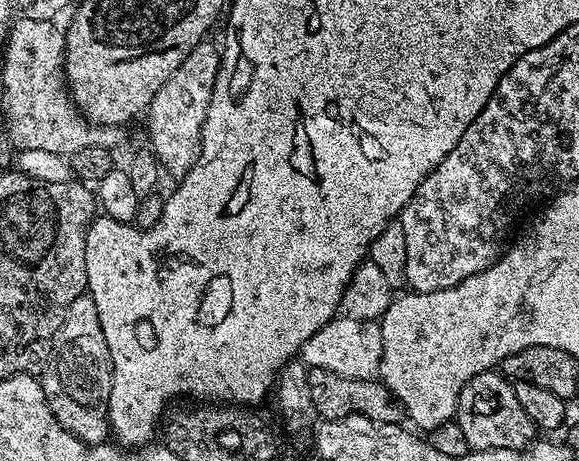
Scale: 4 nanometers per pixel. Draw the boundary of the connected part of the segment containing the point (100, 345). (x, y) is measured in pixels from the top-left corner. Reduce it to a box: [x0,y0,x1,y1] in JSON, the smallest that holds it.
[40,294,114,438]

